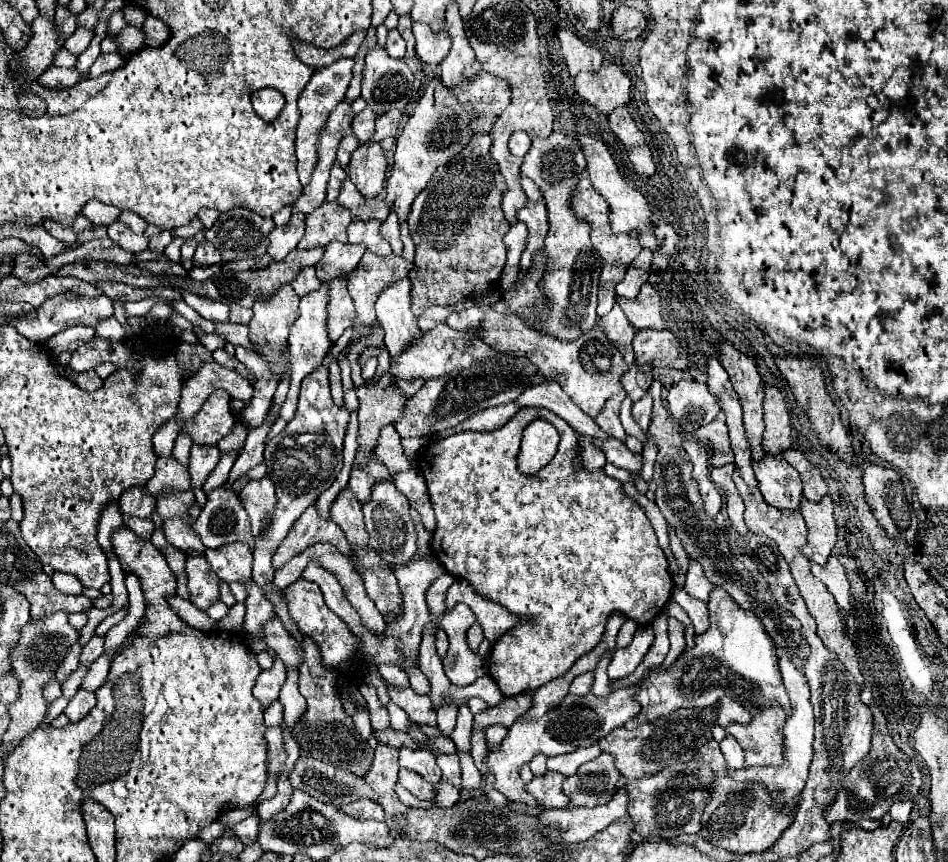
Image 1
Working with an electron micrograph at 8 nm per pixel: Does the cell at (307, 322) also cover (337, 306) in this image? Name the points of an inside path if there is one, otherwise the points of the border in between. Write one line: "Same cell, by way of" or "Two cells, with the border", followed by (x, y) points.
Two cells, with the border (329, 284), (329, 301), (327, 304), (327, 330), (331, 344)

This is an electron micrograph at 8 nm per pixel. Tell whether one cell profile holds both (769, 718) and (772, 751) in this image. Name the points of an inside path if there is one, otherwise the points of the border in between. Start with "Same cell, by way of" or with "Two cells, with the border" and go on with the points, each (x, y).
Same cell, by way of (767, 732)

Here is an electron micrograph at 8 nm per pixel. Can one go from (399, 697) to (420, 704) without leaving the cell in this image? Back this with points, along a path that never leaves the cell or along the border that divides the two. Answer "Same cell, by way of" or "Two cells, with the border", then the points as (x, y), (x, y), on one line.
Same cell, by way of (410, 701)

